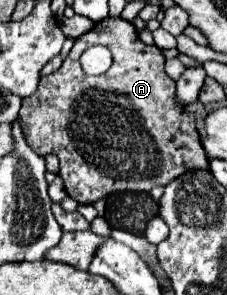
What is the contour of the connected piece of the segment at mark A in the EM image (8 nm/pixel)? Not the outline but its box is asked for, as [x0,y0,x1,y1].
[19,18,209,204]

